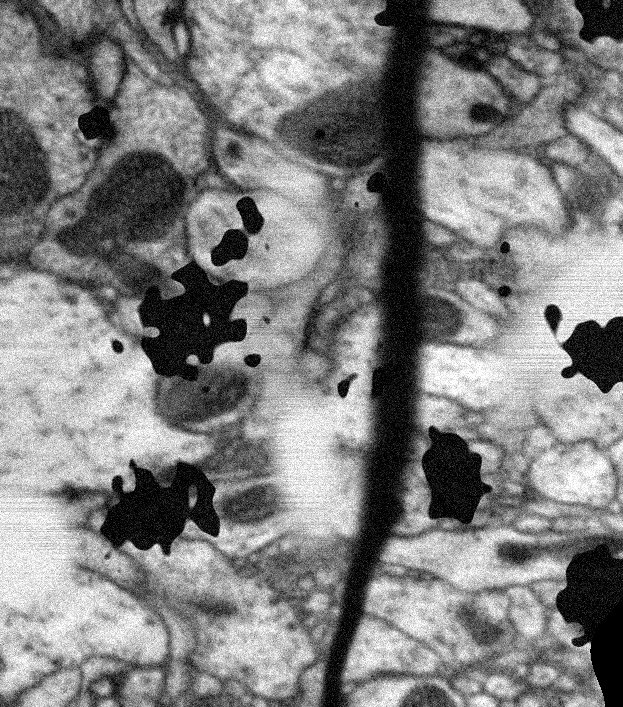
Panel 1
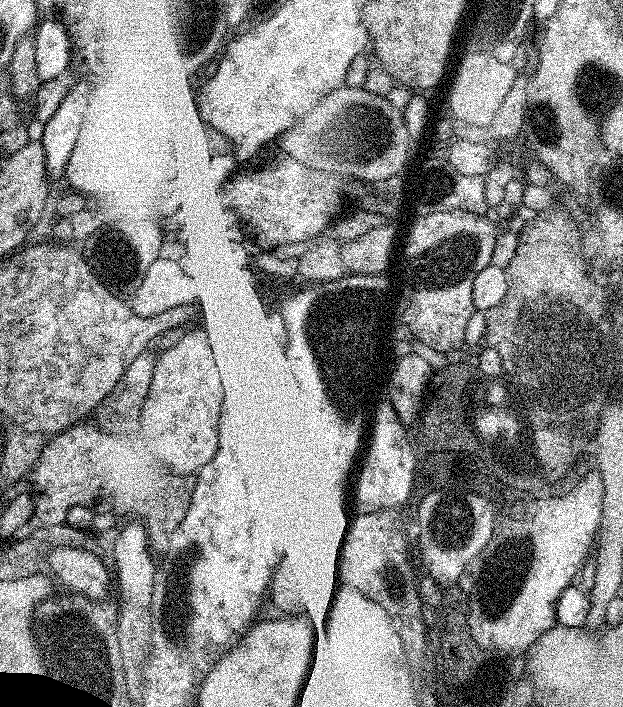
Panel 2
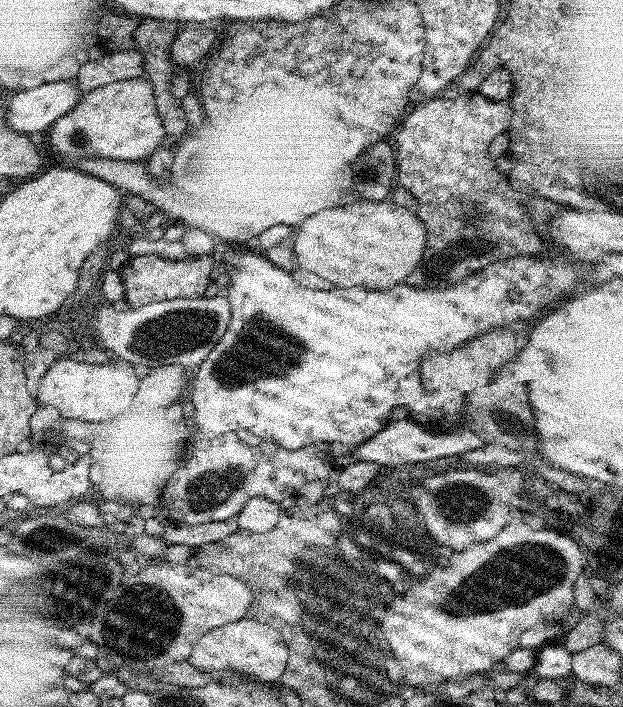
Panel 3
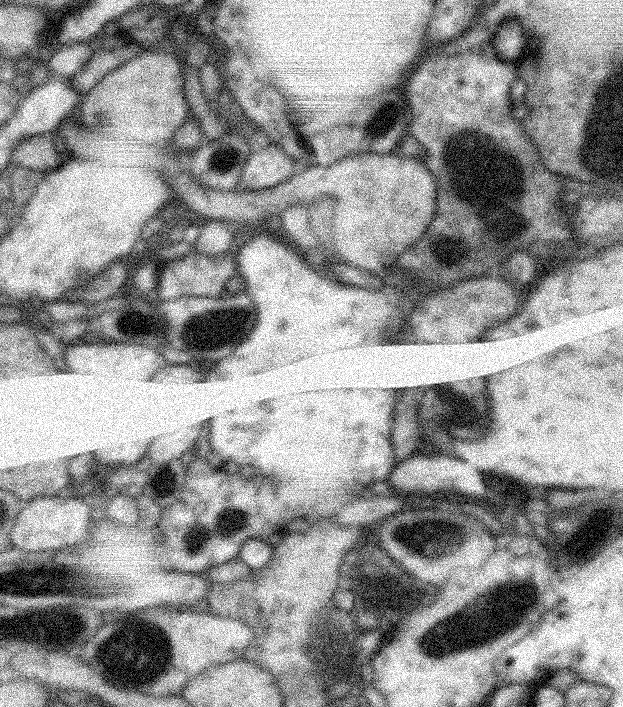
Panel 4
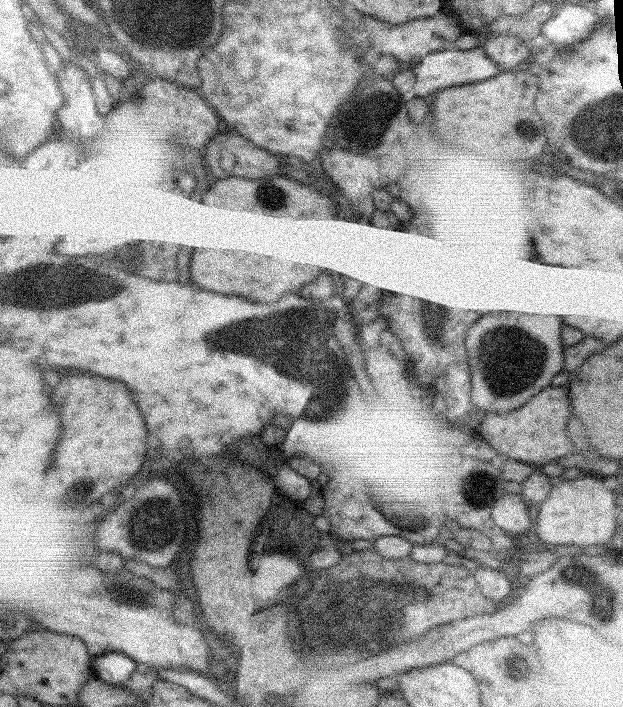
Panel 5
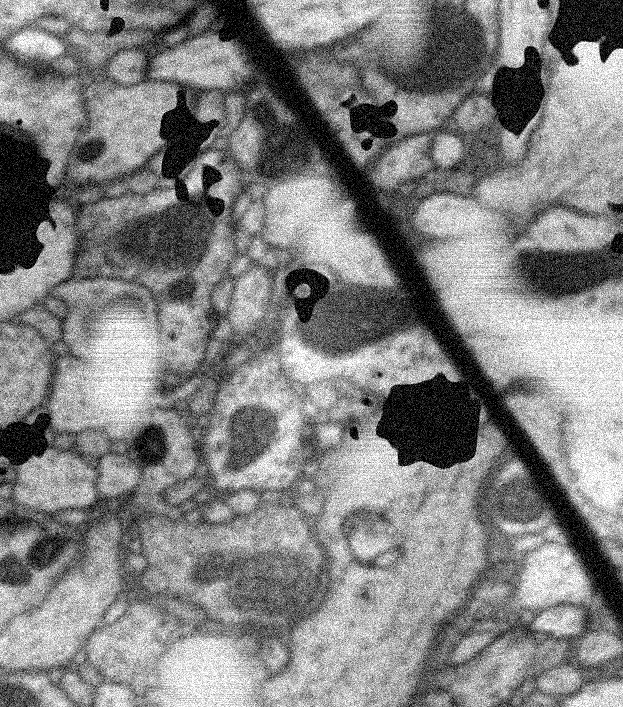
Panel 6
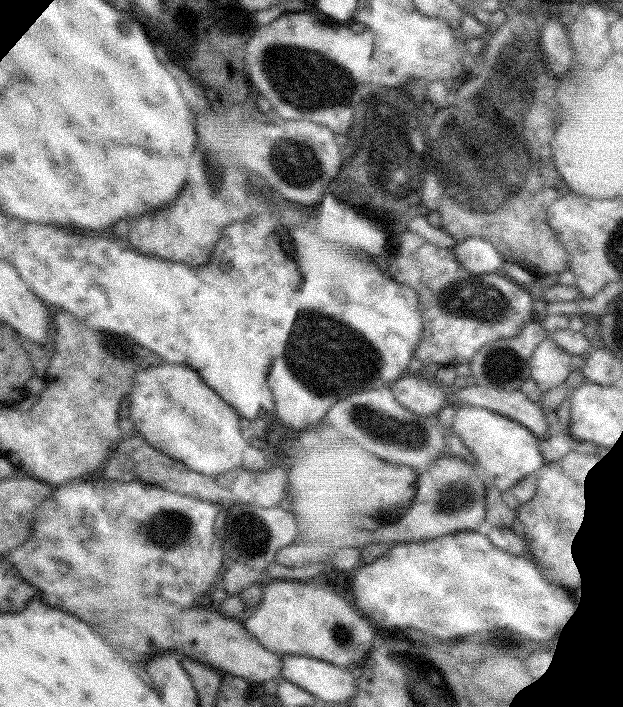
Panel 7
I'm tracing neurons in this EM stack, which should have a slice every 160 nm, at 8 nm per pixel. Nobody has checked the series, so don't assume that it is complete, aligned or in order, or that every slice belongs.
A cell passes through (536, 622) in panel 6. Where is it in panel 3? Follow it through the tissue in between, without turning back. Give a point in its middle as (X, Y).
(553, 661)

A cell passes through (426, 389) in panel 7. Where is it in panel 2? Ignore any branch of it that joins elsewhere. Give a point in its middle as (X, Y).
(375, 253)

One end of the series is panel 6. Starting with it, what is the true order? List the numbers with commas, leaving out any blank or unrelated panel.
6, 5, 2, 7, 3, 4, 1

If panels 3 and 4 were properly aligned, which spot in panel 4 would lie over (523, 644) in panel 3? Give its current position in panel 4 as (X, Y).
(516, 674)

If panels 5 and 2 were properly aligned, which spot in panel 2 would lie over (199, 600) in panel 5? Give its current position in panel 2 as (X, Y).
(525, 505)

